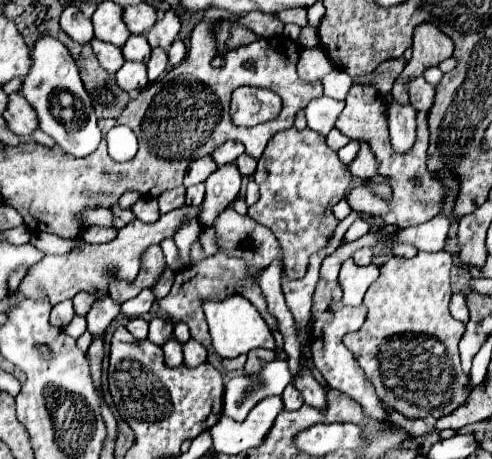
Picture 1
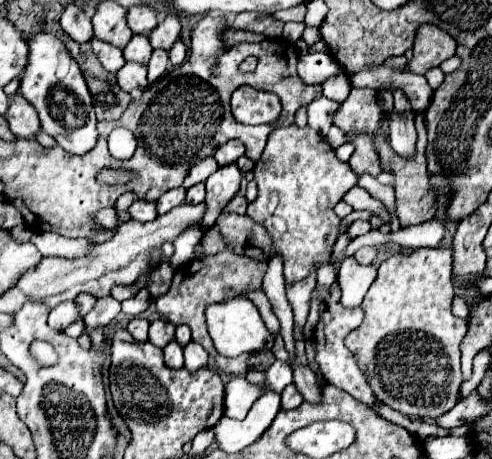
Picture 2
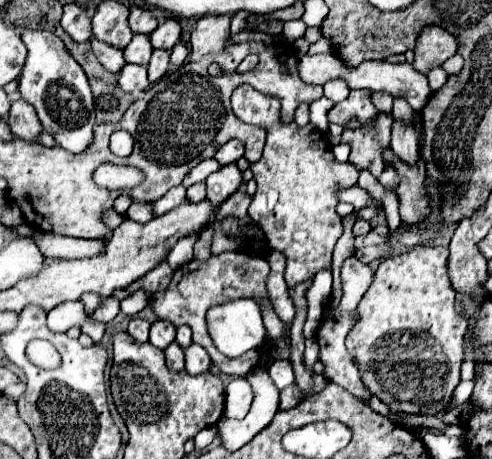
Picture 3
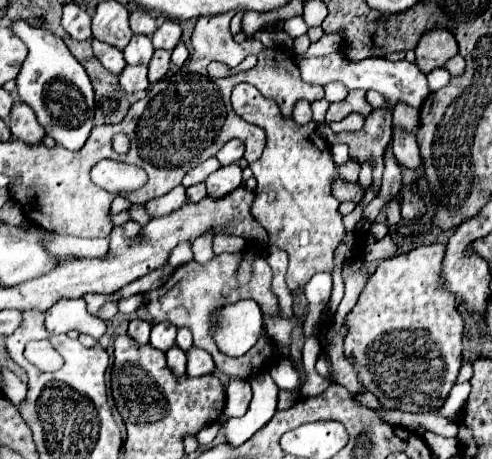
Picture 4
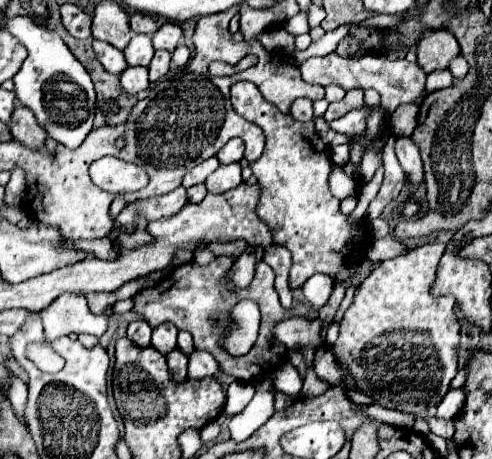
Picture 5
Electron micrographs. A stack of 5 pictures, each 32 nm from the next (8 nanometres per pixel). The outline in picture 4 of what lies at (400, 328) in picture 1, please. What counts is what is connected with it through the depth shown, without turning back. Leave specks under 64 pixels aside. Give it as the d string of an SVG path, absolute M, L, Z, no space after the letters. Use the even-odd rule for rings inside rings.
M430 244L418 246L408 254L382 260L376 272L370 276L364 292L360 294L358 304L348 314L348 334L344 338L344 350L348 352L348 360L352 360L354 368L358 370L364 388L378 396L378 400L388 410L436 412L442 408L450 390L456 384L462 358L464 320L458 314L458 310L454 314L454 294L444 288L444 256L444 244Z

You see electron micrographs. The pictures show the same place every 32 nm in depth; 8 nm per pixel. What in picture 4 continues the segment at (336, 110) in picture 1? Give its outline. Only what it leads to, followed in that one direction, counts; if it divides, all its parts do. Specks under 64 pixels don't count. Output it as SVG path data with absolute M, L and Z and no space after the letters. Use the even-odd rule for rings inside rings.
M326 98L312 102L312 122L316 122L316 124L326 124L324 116L326 116L328 106L330 106L330 102L328 102Z

